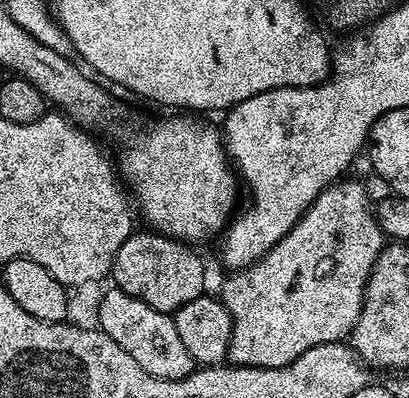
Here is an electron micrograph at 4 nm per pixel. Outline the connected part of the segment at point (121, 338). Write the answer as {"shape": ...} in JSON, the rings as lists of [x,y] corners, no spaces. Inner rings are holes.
{"shape":[[[109,288],[101,296],[96,314],[100,317],[99,329],[110,336],[110,340],[114,340],[118,348],[130,352],[130,356],[134,356],[134,360],[138,360],[138,364],[142,364],[142,368],[150,372],[150,376],[180,382],[197,369],[198,363],[192,359],[190,352],[186,352],[182,339],[178,337],[176,319],[172,314],[158,312],[150,308],[150,304],[115,288]]]}

